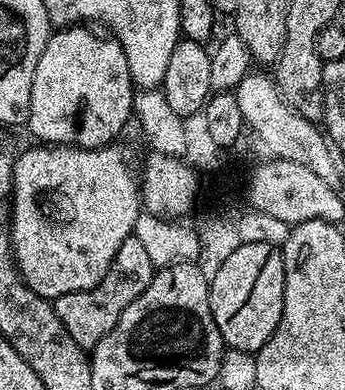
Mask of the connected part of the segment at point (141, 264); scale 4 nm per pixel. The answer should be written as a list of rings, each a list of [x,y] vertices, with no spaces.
[[[138,236],[124,240],[108,272],[97,284],[87,290],[72,292],[53,299],[54,311],[56,316],[60,316],[60,324],[68,328],[68,336],[76,340],[80,349],[92,352],[96,344],[100,344],[100,340],[104,340],[104,336],[108,336],[108,332],[116,328],[116,320],[120,320],[124,308],[128,308],[128,304],[132,304],[132,300],[136,300],[136,296],[140,296],[140,292],[148,288],[148,284],[154,279],[156,273],[156,267],[148,256],[150,249],[151,247],[147,243],[142,243]]]

